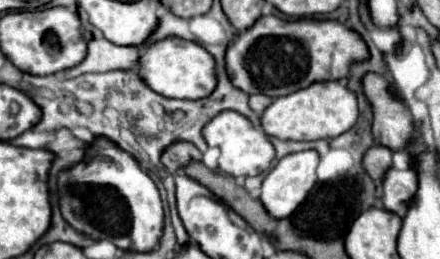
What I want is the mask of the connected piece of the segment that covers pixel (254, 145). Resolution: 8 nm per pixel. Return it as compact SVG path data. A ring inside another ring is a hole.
M233 110L219 112L213 120L209 120L203 128L203 138L207 146L215 146L221 150L219 154L219 170L225 176L257 176L265 170L269 170L269 162L275 156L275 150L269 142L269 138L263 134L263 130L257 130L251 126L251 122Z

